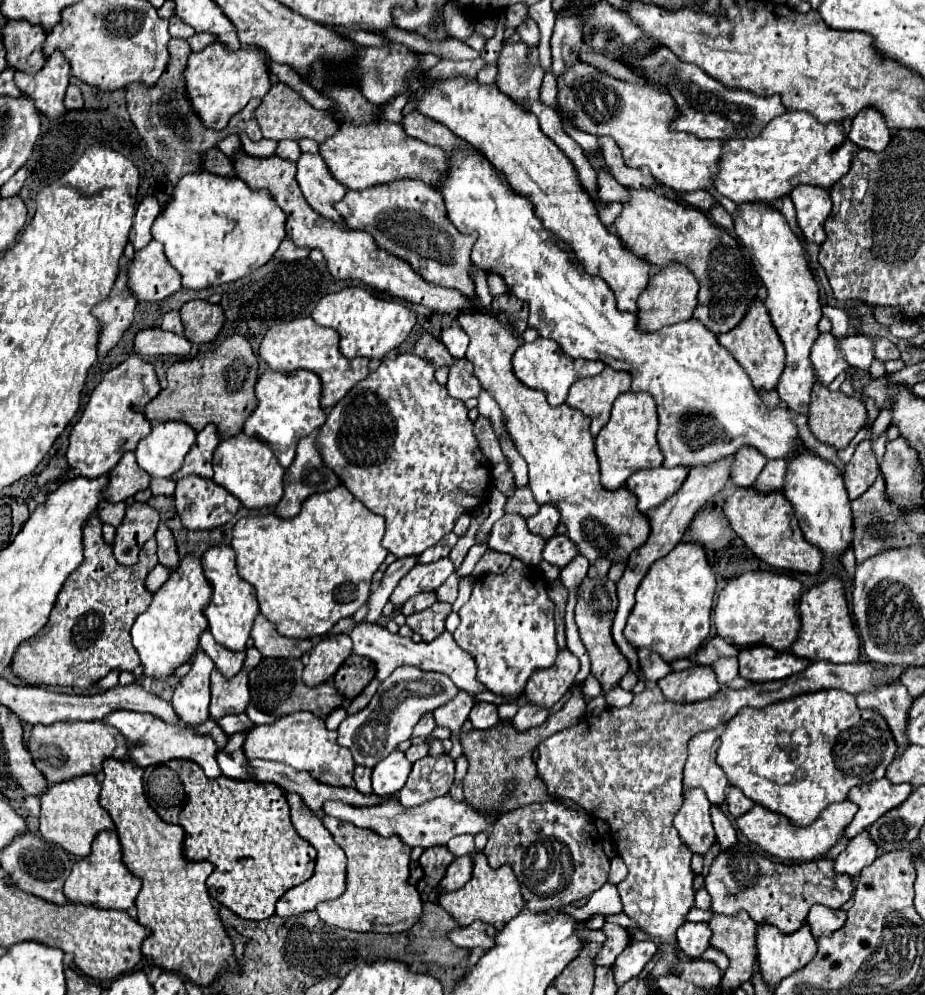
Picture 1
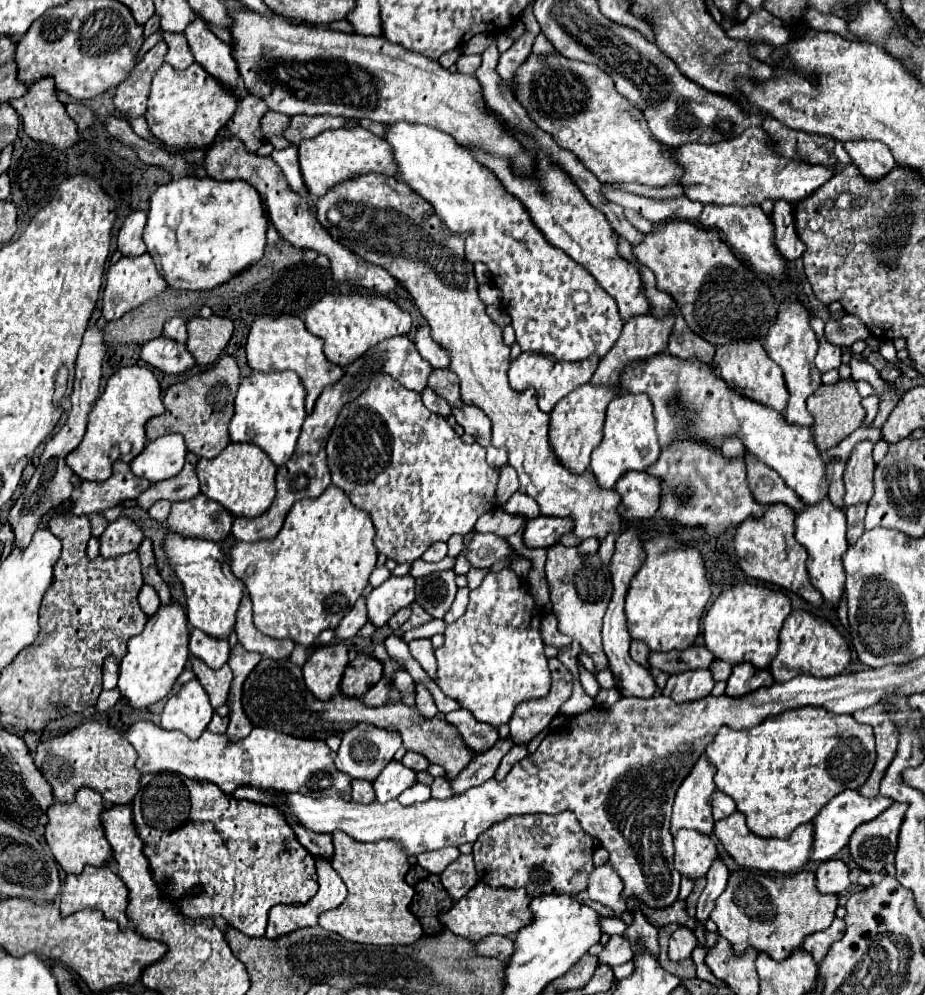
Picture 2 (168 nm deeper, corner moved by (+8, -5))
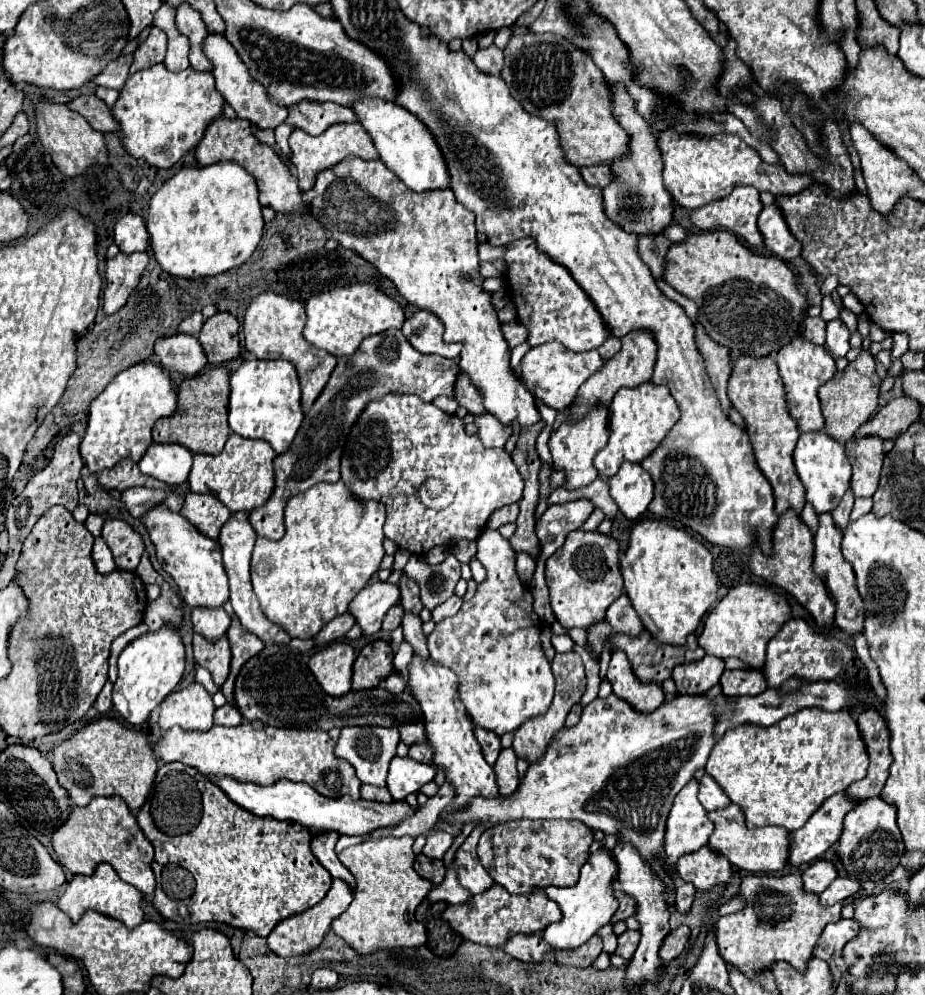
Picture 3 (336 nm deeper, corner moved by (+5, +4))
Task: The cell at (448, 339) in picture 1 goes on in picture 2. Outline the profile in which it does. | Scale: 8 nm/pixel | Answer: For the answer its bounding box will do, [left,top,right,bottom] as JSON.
[416,327,450,367]

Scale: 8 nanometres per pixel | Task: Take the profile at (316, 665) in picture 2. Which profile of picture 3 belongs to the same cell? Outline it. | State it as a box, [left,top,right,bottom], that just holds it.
[309,642,353,696]

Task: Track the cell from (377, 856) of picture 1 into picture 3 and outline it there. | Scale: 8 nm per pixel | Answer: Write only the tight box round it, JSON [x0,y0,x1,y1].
[333,836,433,956]

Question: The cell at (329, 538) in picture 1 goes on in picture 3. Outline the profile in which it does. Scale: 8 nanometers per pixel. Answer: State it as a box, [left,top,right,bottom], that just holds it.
[251,480,385,638]

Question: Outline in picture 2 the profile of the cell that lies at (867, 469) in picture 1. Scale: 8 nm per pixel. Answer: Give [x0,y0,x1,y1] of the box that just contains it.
[844,441,874,505]

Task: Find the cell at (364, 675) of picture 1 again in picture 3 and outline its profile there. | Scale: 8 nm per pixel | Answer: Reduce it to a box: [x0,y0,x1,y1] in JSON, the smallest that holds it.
[353,642,393,690]

